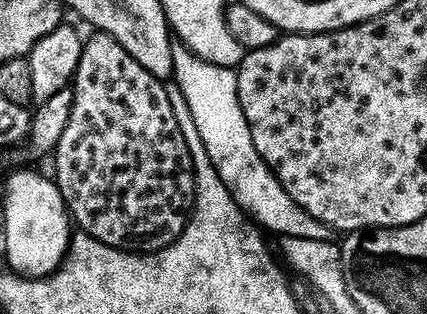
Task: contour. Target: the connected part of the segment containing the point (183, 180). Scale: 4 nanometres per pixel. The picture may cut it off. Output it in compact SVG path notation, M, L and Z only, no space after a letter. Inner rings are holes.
M93 32L85 40L82 47L82 55L78 59L76 73L72 76L70 88L72 91L72 106L70 107L70 119L66 123L66 131L62 131L62 139L58 139L54 150L56 157L56 173L54 180L60 189L64 200L64 208L68 210L71 220L76 221L81 230L90 234L94 239L106 243L115 249L126 249L137 253L152 253L155 249L166 247L182 235L189 217L192 216L192 207L196 203L196 171L192 167L192 156L186 147L186 139L182 139L182 131L176 129L174 119L174 107L170 107L170 98L166 96L164 81L159 77L150 75L118 39L114 39L109 33Z

